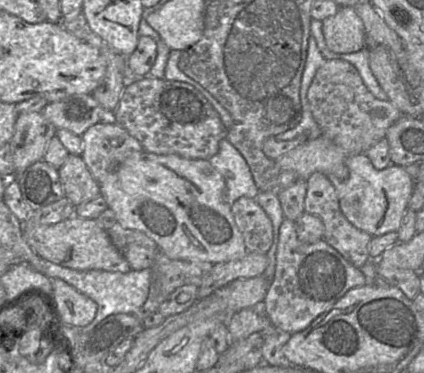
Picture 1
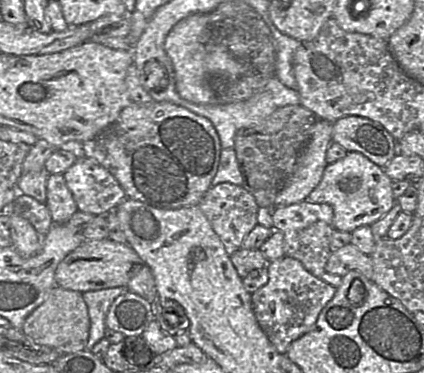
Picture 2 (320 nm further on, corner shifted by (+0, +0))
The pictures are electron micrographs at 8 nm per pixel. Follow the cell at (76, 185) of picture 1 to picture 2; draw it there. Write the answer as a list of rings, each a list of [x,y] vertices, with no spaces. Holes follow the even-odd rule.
[[[51,174],[46,184],[46,205],[54,224],[64,224],[78,211],[63,174]]]

